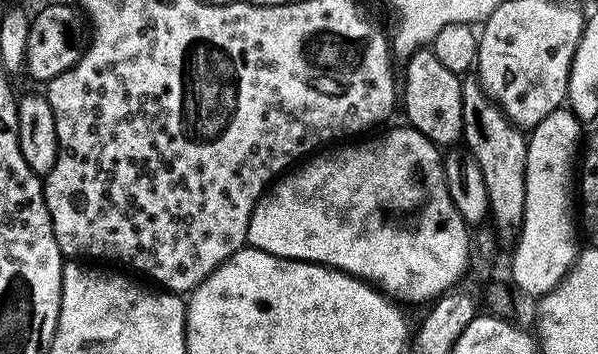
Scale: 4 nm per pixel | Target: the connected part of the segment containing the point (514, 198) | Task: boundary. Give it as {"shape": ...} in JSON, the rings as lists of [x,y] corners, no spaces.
{"shape":[[[475,78],[463,80],[463,135],[461,140],[473,154],[473,158],[477,158],[477,166],[481,166],[481,175],[485,177],[485,190],[489,190],[489,202],[491,203],[489,214],[493,220],[495,218],[493,231],[496,237],[498,237],[504,245],[514,245],[523,229],[525,202],[529,195],[525,190],[527,136],[512,124],[510,118],[500,110],[499,105],[488,96],[487,91],[480,86],[478,79]]]}

